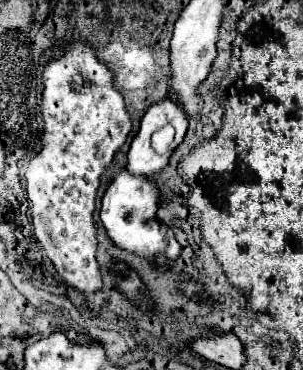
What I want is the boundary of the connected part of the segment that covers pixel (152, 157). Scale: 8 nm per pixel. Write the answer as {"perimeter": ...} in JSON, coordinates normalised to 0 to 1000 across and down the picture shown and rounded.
{"perimeter":[[[551,268],[492,289],[492,300],[479,305],[479,316],[465,327],[459,359],[446,365],[432,403],[419,414],[419,462],[432,473],[505,484],[558,441],[564,414],[591,397],[611,359],[617,359],[617,322],[604,322],[604,311],[591,311],[591,300],[578,300],[578,289],[564,289],[564,278],[551,278]]]}

